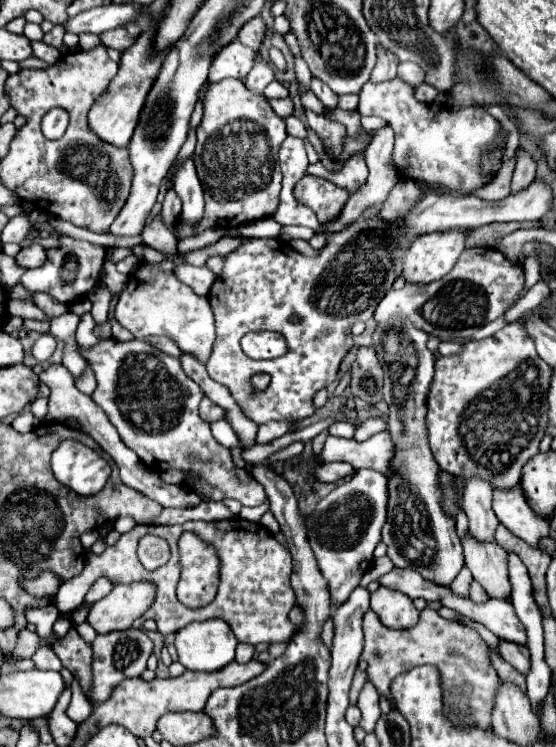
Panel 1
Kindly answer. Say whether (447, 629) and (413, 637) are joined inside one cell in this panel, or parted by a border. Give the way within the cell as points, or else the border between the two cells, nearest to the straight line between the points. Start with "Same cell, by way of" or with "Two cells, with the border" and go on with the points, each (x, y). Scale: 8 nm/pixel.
Same cell, by way of (447, 634)

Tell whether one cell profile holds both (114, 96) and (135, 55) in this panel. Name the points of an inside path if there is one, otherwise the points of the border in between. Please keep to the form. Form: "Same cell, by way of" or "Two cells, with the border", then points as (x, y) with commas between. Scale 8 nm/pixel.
Same cell, by way of (113, 95)

